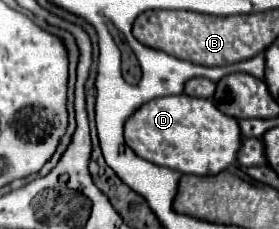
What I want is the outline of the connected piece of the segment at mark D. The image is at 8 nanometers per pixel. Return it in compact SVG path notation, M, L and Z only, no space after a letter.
M169 95L137 109L125 123L125 143L143 159L191 175L217 175L237 163L241 127L237 119L221 113L209 99Z

